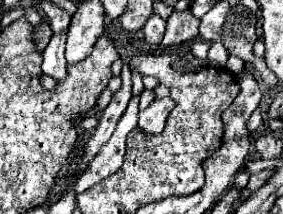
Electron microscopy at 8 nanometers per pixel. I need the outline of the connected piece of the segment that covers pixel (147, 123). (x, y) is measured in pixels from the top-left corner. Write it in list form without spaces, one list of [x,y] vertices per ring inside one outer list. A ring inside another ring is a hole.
[[[169,97],[155,99],[145,111],[139,111],[139,127],[145,129],[145,133],[161,133],[165,127],[165,119],[173,107],[173,101]]]

